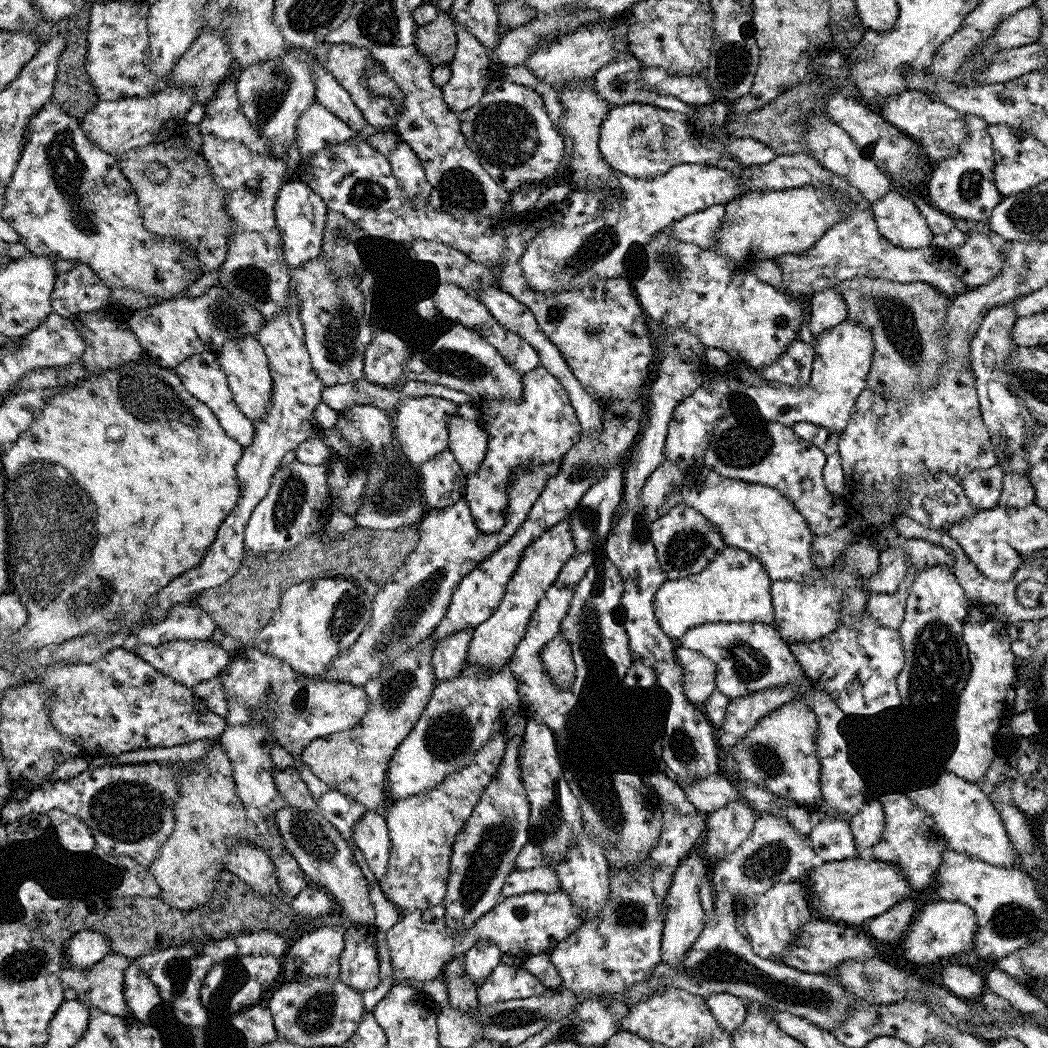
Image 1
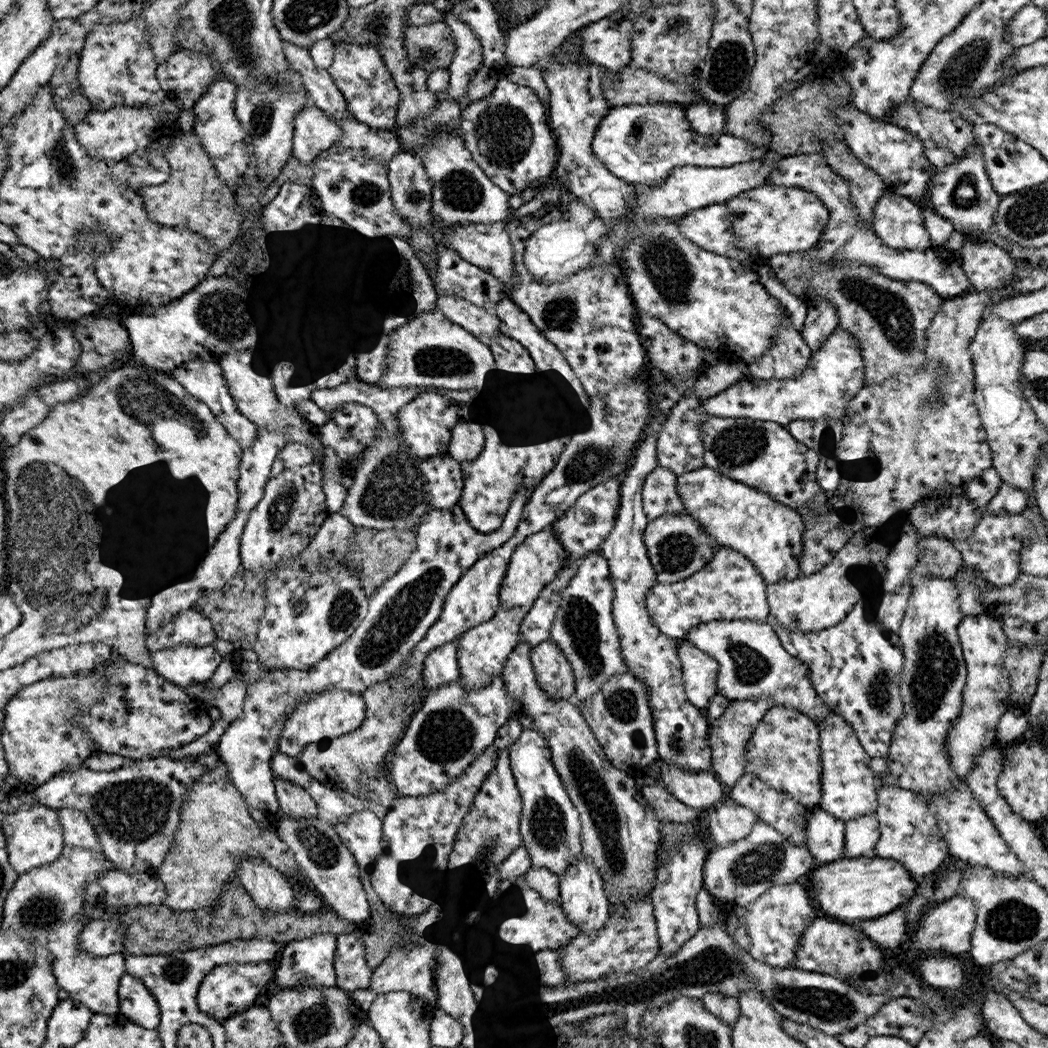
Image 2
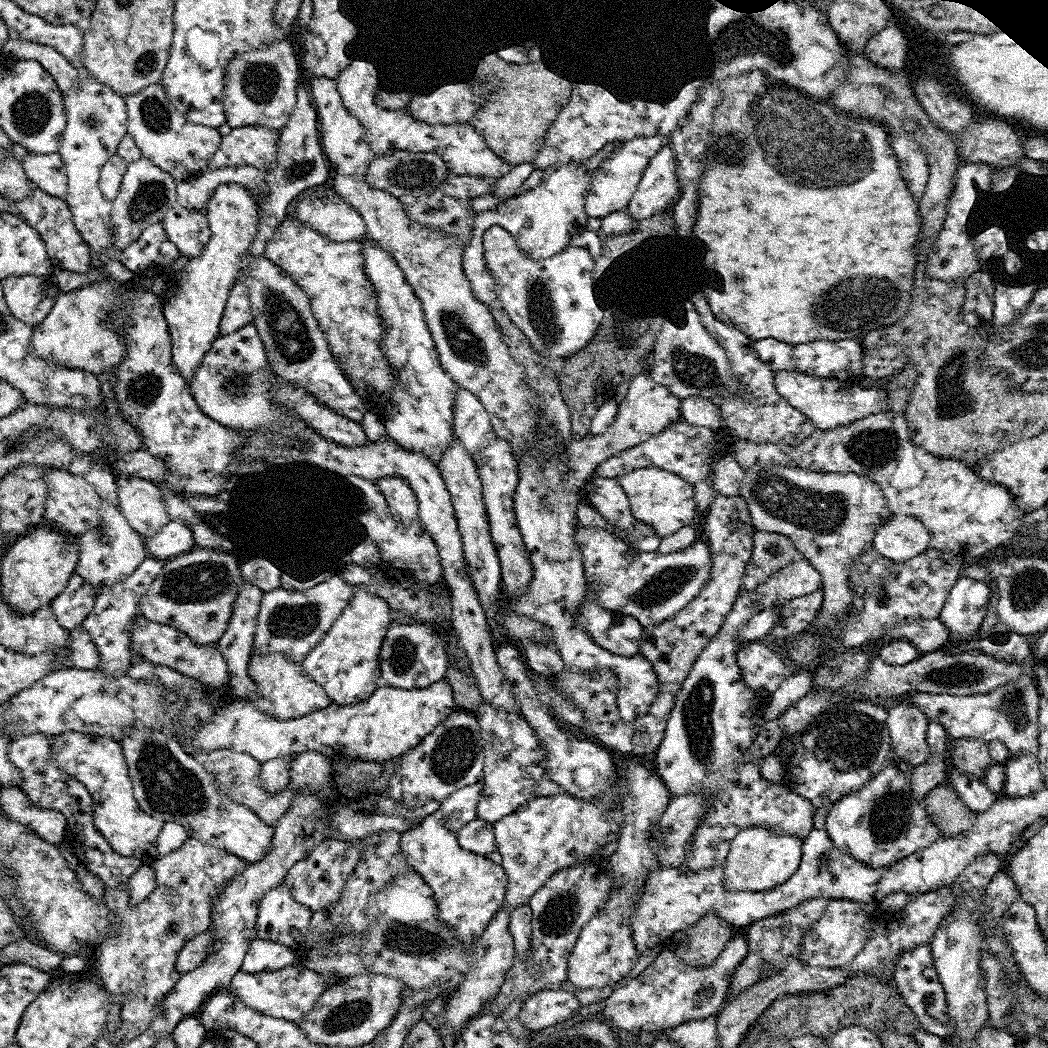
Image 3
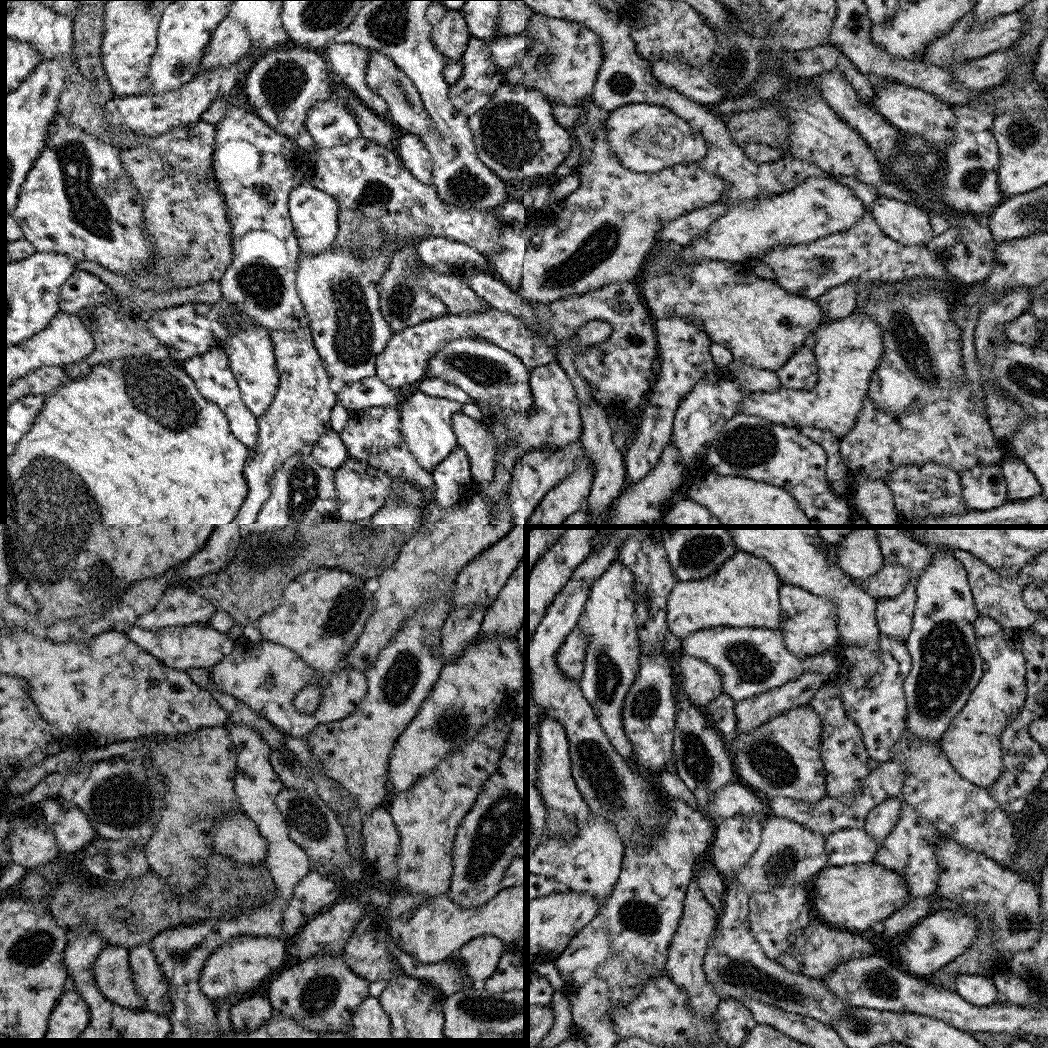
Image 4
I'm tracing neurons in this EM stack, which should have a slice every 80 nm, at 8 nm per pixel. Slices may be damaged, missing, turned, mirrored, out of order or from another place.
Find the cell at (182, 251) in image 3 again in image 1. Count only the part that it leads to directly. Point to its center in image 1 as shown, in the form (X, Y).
(480, 960)

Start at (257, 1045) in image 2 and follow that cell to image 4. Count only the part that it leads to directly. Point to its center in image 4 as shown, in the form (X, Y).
(255, 1012)

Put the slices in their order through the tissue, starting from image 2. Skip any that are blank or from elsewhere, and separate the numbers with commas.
2, 1, 4, 3

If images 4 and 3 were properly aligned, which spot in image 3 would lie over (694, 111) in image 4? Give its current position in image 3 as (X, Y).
(757, 905)

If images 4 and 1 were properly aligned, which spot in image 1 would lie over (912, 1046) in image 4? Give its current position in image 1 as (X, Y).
(906, 1041)

